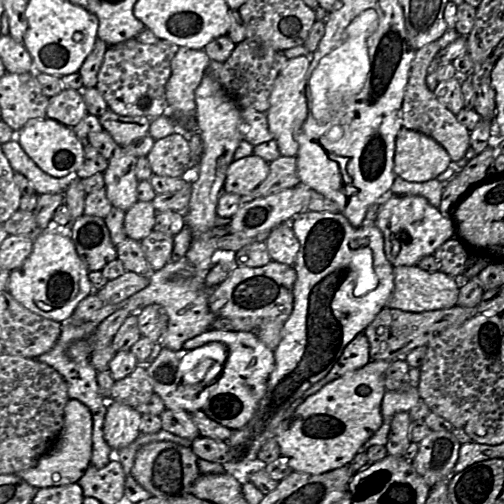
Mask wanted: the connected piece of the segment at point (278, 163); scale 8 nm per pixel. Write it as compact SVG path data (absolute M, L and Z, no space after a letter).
M280 156L269 163L269 174L244 200L253 200L276 194L298 186L300 178L297 171L296 156Z

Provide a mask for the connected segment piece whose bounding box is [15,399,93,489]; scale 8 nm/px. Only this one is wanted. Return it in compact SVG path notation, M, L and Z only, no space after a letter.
M69 399L64 408L62 430L53 446L39 459L34 467L21 471L15 475L37 489L58 487L78 482L90 465L92 427L93 420L89 408L76 399Z

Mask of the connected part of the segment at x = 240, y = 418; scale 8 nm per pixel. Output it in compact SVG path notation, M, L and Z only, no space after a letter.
M208 330L183 344L184 350L193 350L211 342L221 342L228 348L228 356L221 369L221 377L212 388L202 411L212 420L237 430L254 416L260 400L266 393L268 379L275 367L274 351L267 348L251 332Z

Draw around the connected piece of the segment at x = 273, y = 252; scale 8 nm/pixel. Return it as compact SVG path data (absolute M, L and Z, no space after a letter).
M291 222L271 230L265 244L272 261L293 266L300 244L291 227Z

